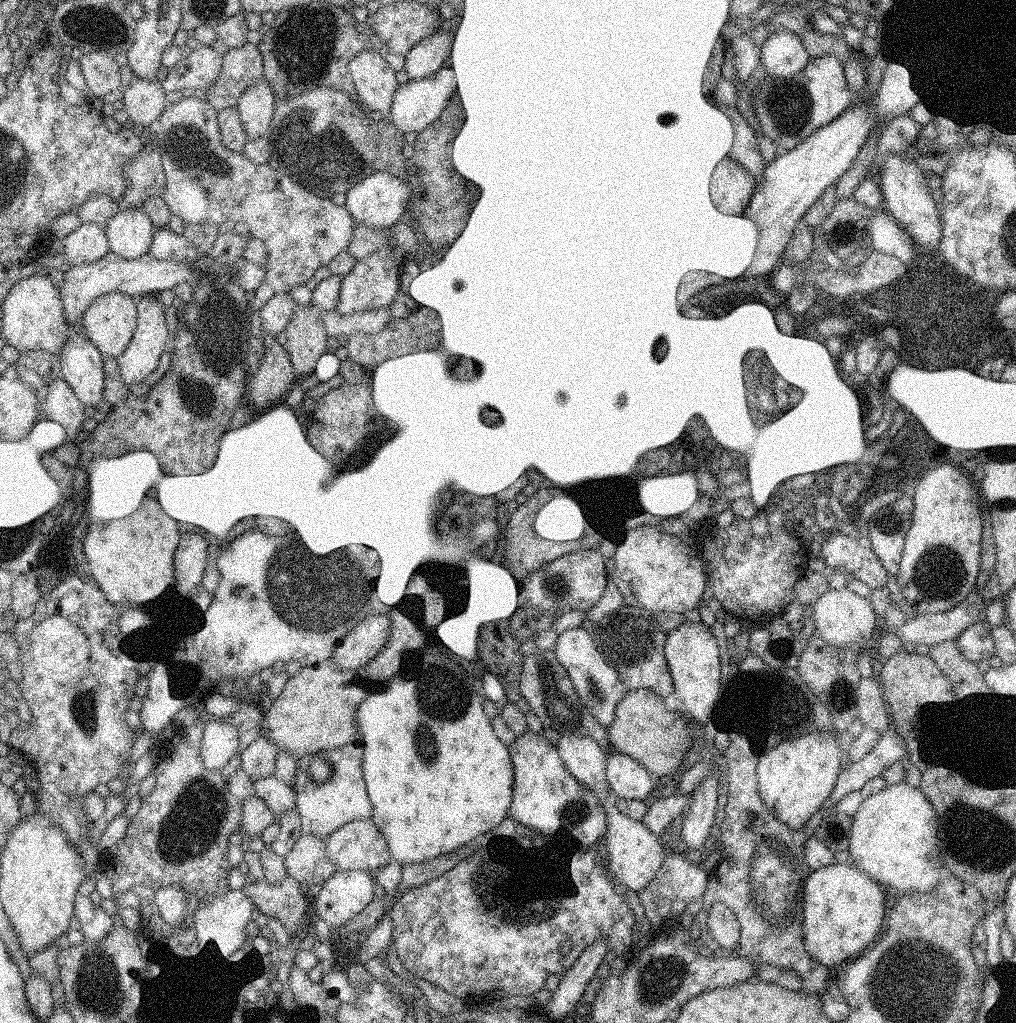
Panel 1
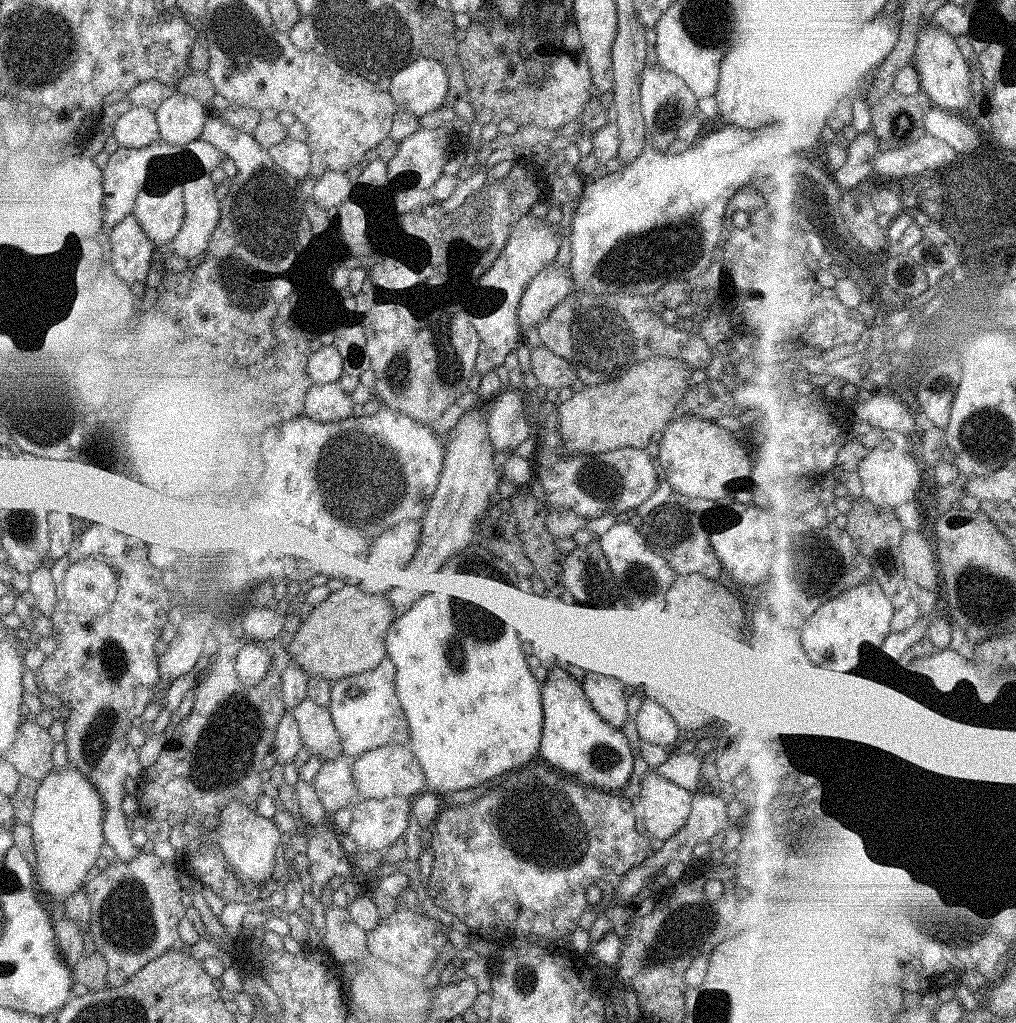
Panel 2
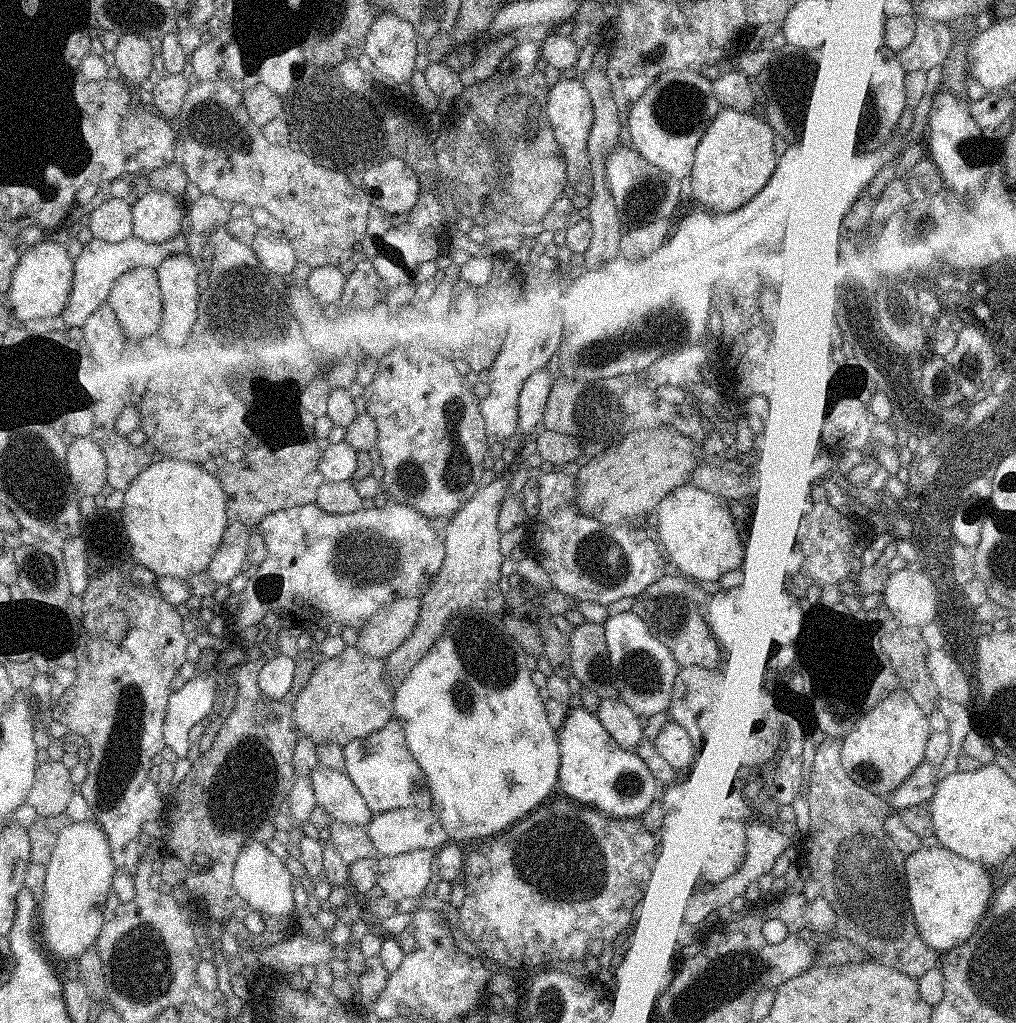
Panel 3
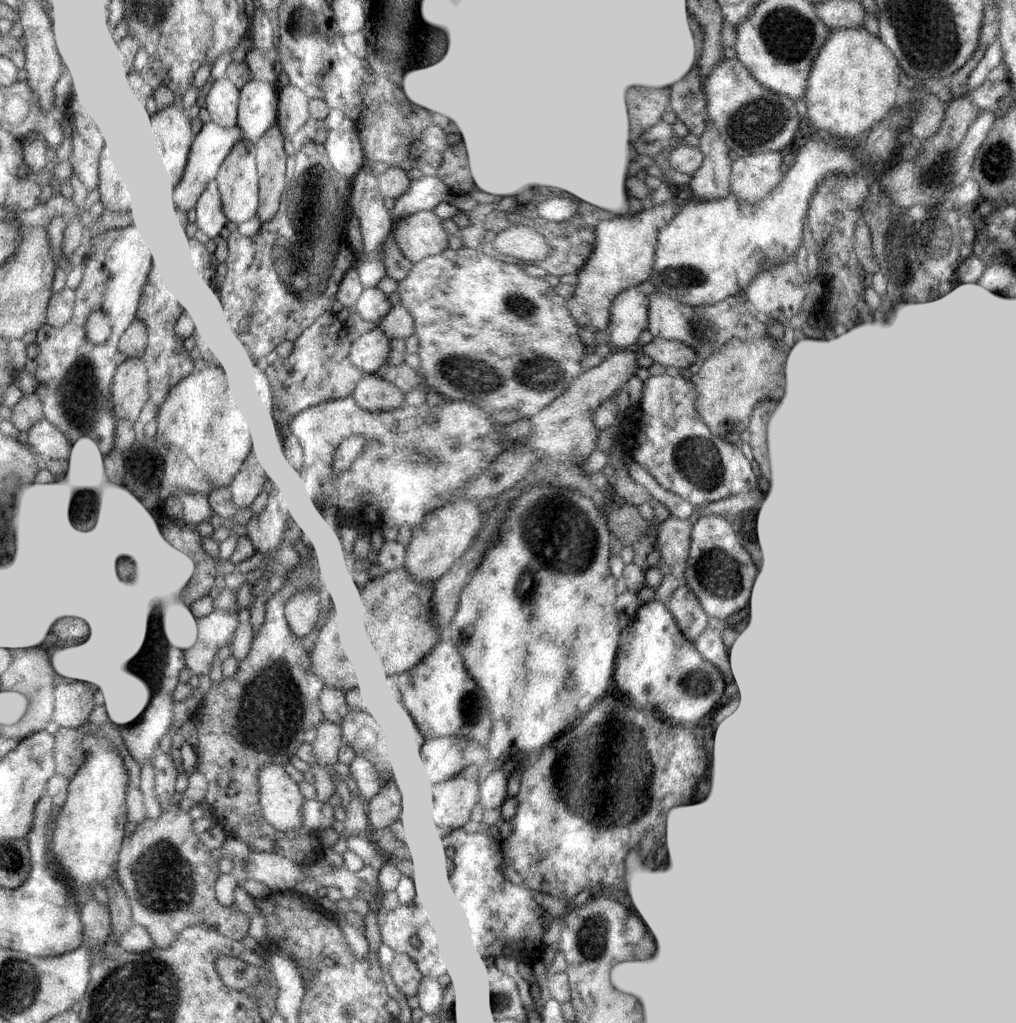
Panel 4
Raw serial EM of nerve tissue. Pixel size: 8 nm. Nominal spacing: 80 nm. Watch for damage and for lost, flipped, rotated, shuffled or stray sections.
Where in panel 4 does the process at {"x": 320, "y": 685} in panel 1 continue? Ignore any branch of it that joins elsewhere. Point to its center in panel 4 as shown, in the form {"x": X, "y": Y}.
{"x": 390, "y": 629}

